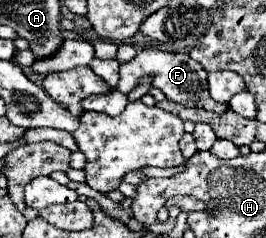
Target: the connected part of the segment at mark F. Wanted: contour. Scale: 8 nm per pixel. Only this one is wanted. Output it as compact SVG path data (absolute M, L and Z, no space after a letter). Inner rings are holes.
M140 49L136 53L136 57L132 61L126 61L120 65L120 81L118 81L118 91L120 93L130 93L140 79L150 77L152 79L152 87L158 87L166 99L174 99L176 103L184 105L184 107L202 107L214 113L224 111L226 107L222 103L216 103L210 95L208 95L208 81L206 81L206 71L200 63L196 63L188 53L166 53L160 49Z

